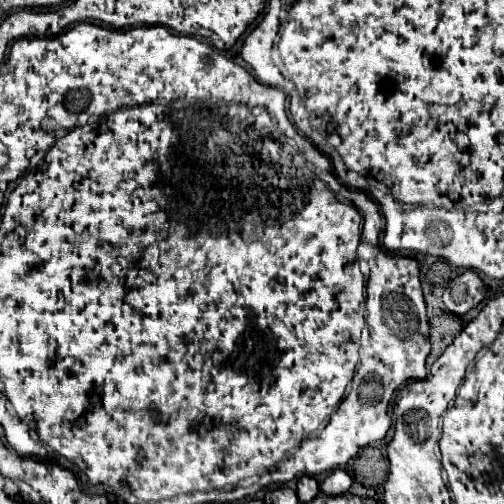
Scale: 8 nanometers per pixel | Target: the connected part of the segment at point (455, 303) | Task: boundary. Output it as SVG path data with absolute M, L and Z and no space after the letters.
M466 271L452 279L444 289L444 305L456 315L468 313L474 305L484 299L484 283L474 271Z

